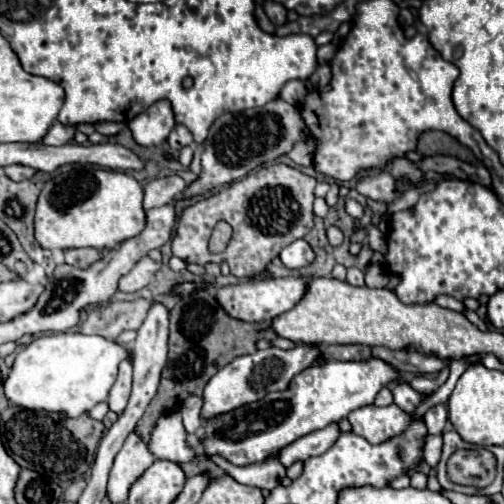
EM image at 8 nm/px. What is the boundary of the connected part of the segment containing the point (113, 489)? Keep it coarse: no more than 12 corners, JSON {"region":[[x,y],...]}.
{"region":[[131,432],[115,456],[107,494],[125,502],[129,486],[155,462]]}

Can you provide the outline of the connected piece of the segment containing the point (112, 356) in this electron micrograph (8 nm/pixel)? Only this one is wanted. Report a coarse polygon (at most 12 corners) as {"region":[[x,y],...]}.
{"region":[[47,334],[17,354],[9,402],[77,418],[107,402],[125,346]]}

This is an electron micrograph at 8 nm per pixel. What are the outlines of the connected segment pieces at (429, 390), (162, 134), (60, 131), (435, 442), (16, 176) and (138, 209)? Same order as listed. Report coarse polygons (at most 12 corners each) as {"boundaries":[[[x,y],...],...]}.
{"boundaries":[[[417,376],[411,382],[419,394],[433,394],[439,388],[435,378]],[[155,102],[129,122],[141,146],[163,146],[173,126],[173,110]],[[53,122],[41,142],[63,146],[73,140],[75,126]],[[425,436],[423,458],[435,466],[441,456],[441,436]],[[5,166],[7,178],[19,182],[33,176],[29,166]],[[77,168],[47,180],[43,248],[119,246],[145,228],[143,186]]]}

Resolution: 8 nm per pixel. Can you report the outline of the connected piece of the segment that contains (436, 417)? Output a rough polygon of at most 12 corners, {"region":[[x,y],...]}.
{"region":[[435,406],[423,416],[429,434],[441,434],[447,406]]}

